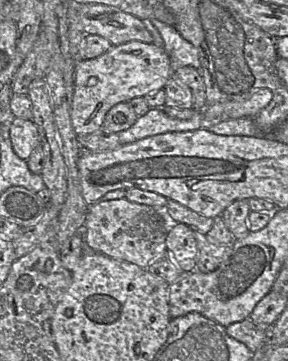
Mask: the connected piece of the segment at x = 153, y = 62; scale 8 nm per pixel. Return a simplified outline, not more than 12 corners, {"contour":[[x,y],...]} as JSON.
{"contour":[[137,40],[79,61],[71,121],[81,139],[113,106],[164,89],[164,46]]}

